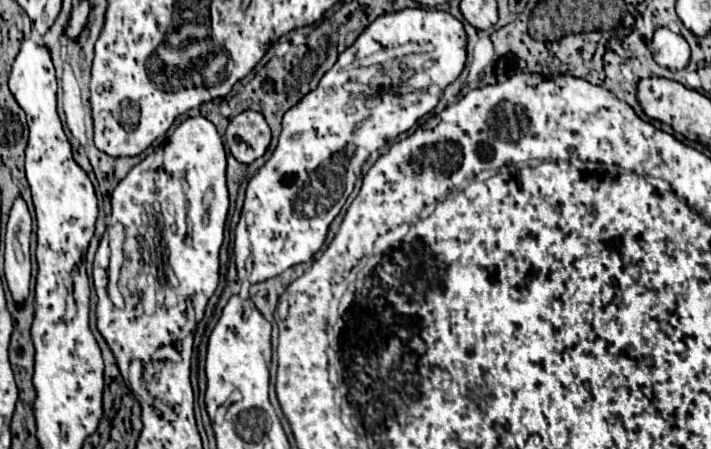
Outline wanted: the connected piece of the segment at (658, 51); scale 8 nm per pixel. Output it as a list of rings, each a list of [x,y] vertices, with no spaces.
[[[667,28],[655,30],[653,42],[651,42],[653,58],[659,66],[665,66],[669,70],[683,70],[689,64],[689,44],[683,36],[669,32]]]

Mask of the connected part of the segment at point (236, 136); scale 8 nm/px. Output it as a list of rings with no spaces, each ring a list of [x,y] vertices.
[[[245,110],[239,116],[231,118],[225,140],[229,144],[231,154],[239,162],[251,164],[265,154],[271,142],[271,130],[263,120],[263,114]]]

